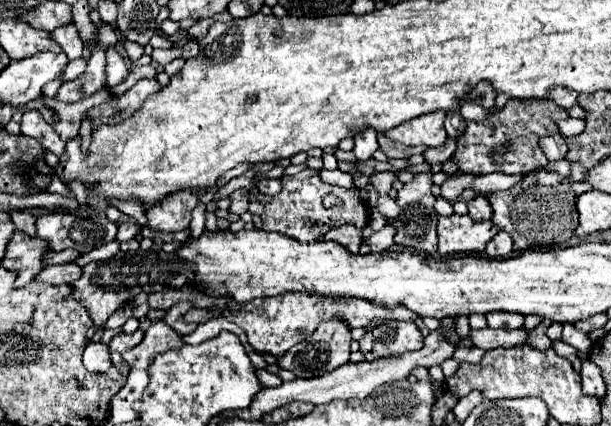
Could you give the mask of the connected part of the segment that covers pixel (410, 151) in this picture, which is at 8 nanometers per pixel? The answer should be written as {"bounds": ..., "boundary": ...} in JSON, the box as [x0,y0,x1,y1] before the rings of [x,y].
{"bounds":[378,134,426,158],"boundary":[[[378,134],[378,142],[380,142],[380,150],[384,150],[384,154],[388,156],[388,158],[410,158],[410,156],[414,156],[414,154],[422,154],[422,152],[426,152],[426,146],[416,146],[416,148],[412,148],[412,146],[398,146],[396,142],[390,142],[384,134]]]}

